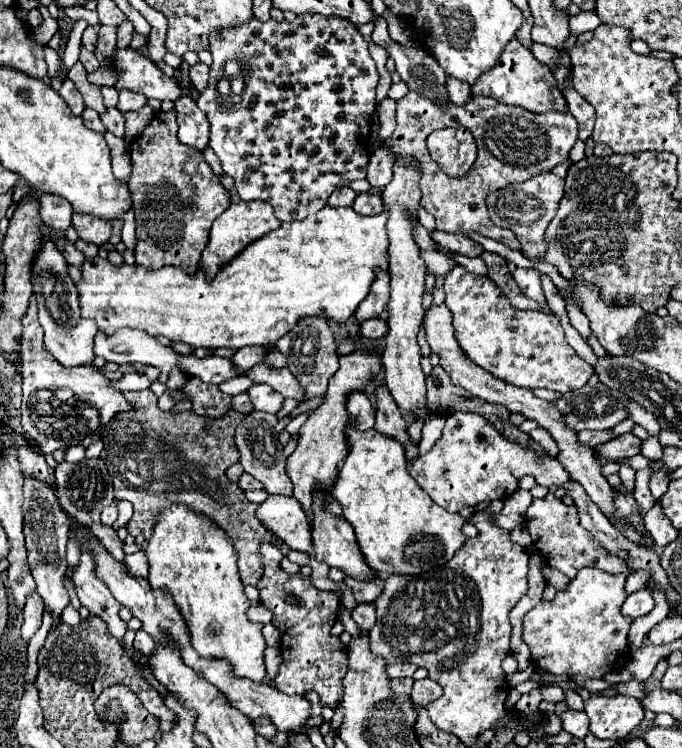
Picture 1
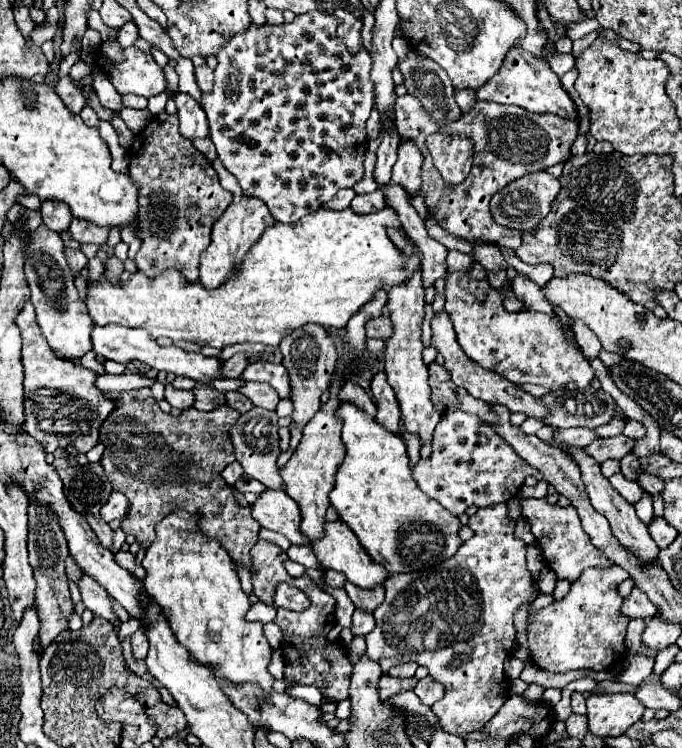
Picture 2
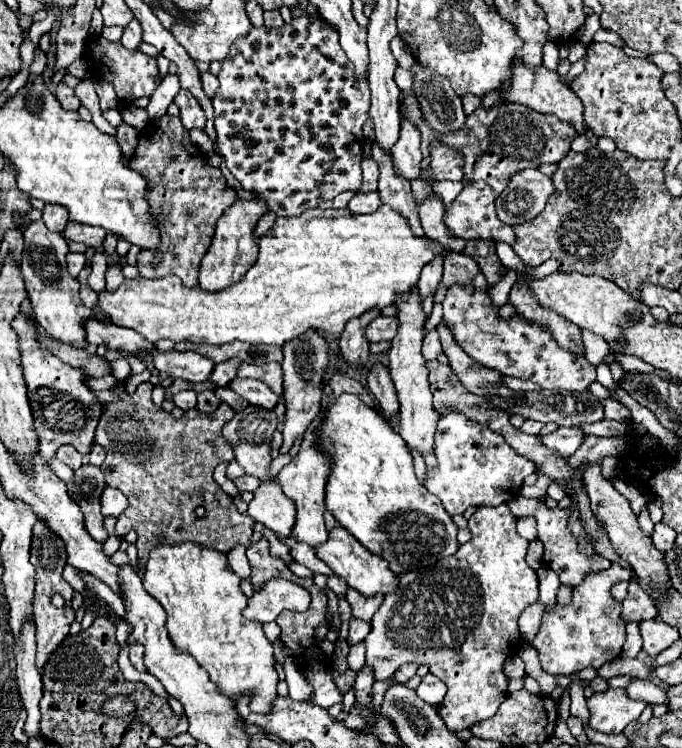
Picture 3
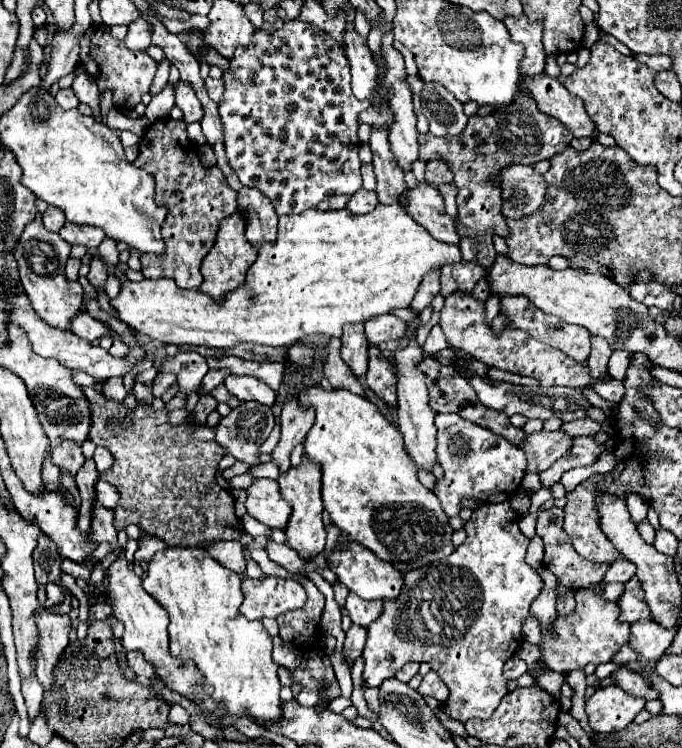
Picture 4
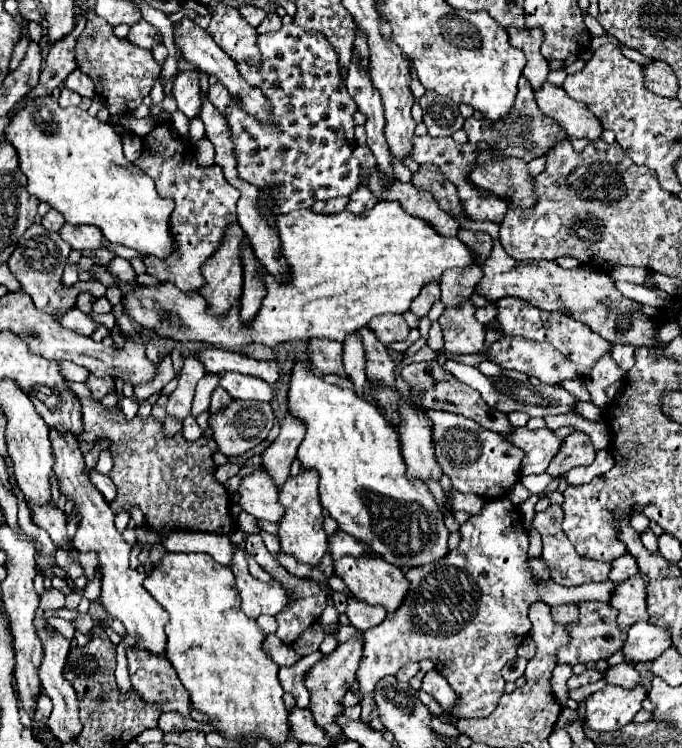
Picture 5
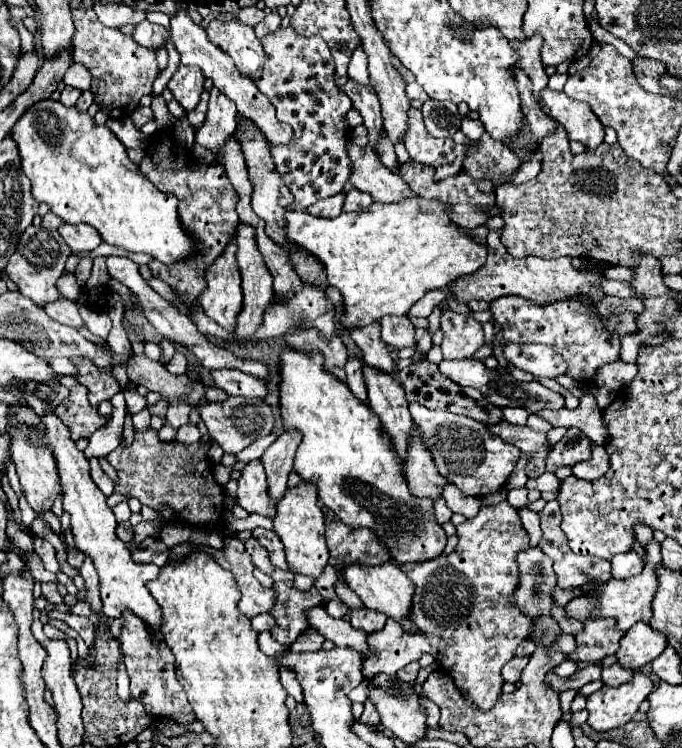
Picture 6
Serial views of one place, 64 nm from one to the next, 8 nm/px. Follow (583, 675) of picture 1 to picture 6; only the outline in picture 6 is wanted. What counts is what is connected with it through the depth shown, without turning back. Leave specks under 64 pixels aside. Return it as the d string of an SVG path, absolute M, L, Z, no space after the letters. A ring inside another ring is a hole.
M628 552L628 554L620 554L620 556L614 556L612 560L612 576L614 578L632 578L632 576L638 576L646 562L642 556L638 556L636 552ZM612 618L586 620L584 630L576 634L576 650L570 660L576 662L598 662L618 650L620 638L624 634L614 628Z

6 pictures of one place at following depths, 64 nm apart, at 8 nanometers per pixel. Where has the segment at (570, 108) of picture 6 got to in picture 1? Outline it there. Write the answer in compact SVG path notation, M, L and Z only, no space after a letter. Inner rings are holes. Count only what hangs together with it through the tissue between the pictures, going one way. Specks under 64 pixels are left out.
M516 38L504 48L500 62L490 72L484 72L480 80L476 80L476 84L472 86L472 94L490 96L502 104L522 106L530 112L548 112L548 110L568 112L568 102L564 94L558 90L556 78L552 76L550 68L544 62L536 60L534 54L528 48L524 48Z

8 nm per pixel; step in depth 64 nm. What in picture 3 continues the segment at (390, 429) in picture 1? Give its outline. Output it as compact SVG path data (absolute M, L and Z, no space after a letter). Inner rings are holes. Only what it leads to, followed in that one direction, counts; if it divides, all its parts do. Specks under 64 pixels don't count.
M376 362L370 368L370 374L368 374L368 390L378 400L384 418L392 418L398 412L396 390L392 388L392 378L388 376L388 368L382 362Z

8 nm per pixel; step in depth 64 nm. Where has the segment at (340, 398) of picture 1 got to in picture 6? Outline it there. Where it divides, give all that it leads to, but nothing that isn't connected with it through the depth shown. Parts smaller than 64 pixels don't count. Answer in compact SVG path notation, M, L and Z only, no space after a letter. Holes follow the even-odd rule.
M302 480L298 482L296 488L286 490L284 498L276 504L276 516L272 518L272 522L274 522L274 532L280 536L284 544L290 572L306 574L314 580L320 578L330 560L330 554L328 554L326 540L324 540L324 518L318 506L316 486Z

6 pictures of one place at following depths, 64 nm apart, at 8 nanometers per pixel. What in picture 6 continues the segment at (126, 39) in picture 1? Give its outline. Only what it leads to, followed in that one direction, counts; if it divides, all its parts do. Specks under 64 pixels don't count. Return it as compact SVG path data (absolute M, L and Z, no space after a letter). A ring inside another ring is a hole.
M142 20L140 24L136 24L136 30L132 34L132 38L142 44L142 46L148 46L148 48L164 48L166 44L166 36L168 36L168 30L164 26L158 26L158 24L152 24L148 20Z

